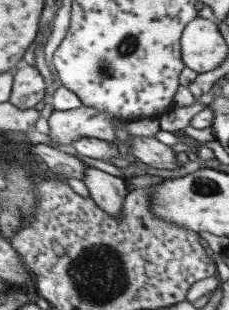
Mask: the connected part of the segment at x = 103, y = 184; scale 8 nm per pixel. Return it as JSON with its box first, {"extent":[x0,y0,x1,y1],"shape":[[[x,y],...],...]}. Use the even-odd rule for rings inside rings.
{"extent":[82,167,127,218],"shape":[[[88,167],[84,169],[82,182],[88,189],[88,196],[97,207],[105,210],[114,218],[120,218],[120,207],[127,193],[124,179],[111,176],[99,169]]]}

